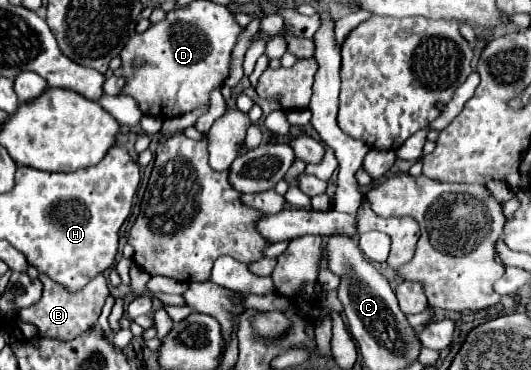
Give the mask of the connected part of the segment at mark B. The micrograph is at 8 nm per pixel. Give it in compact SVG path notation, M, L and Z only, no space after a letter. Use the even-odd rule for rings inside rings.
M99 273L97 277L93 277L83 289L79 291L69 291L63 285L59 285L57 281L53 281L47 275L41 275L43 281L43 297L41 303L35 303L27 309L19 311L17 319L29 321L33 325L37 325L39 329L39 337L55 337L55 339L75 339L79 333L83 333L85 329L93 327L101 315L105 297L109 295L109 287L107 287L107 279L103 277L103 273Z

